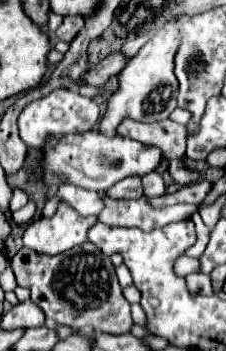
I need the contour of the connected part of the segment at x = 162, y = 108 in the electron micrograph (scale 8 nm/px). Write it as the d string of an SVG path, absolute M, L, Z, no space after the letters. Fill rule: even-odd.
M181 17L167 19L155 31L155 35L139 49L139 53L127 61L127 67L119 73L119 89L109 99L107 111L101 119L99 131L103 135L109 135L109 137L115 135L115 129L123 117L153 123L153 121L167 119L169 113L177 107L179 83L175 79L173 67L175 67L175 51L179 49L179 21Z

